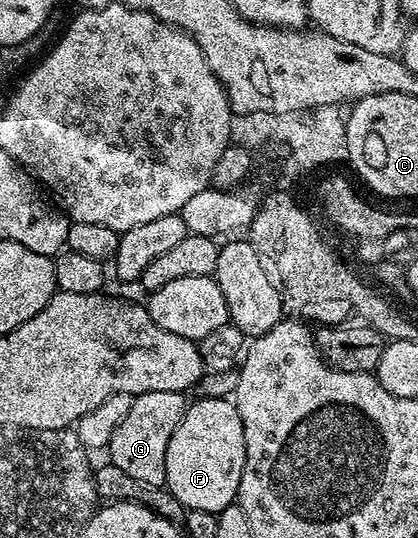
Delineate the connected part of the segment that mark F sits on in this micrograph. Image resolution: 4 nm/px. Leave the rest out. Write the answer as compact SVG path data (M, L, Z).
M203 397L194 402L167 443L165 485L186 509L219 514L236 502L239 479L243 479L243 419L239 419L236 404L224 397Z

